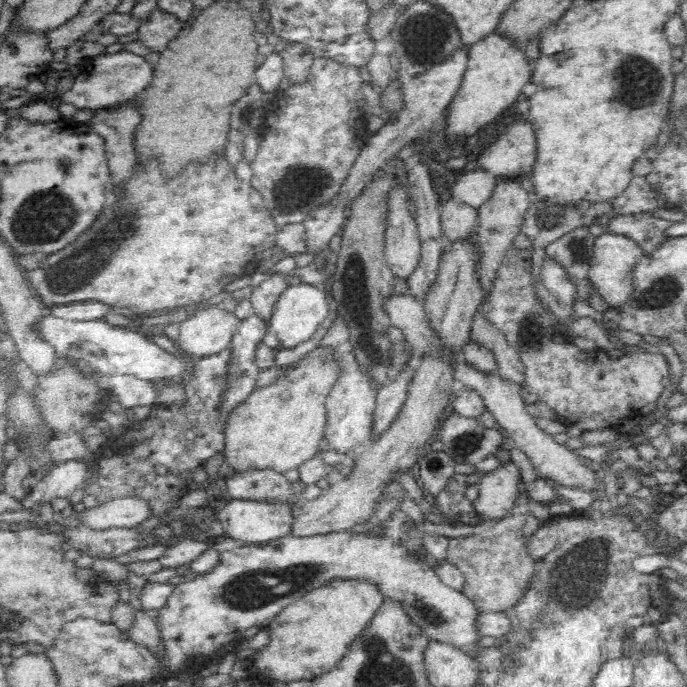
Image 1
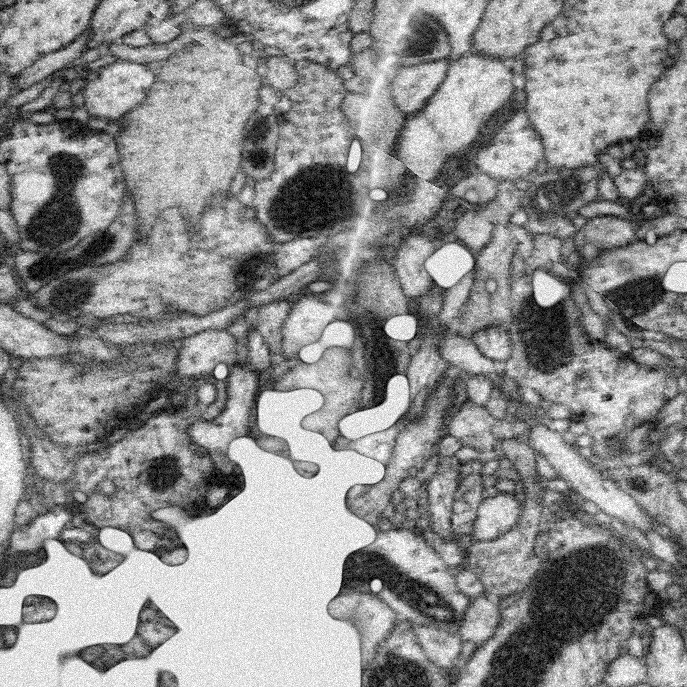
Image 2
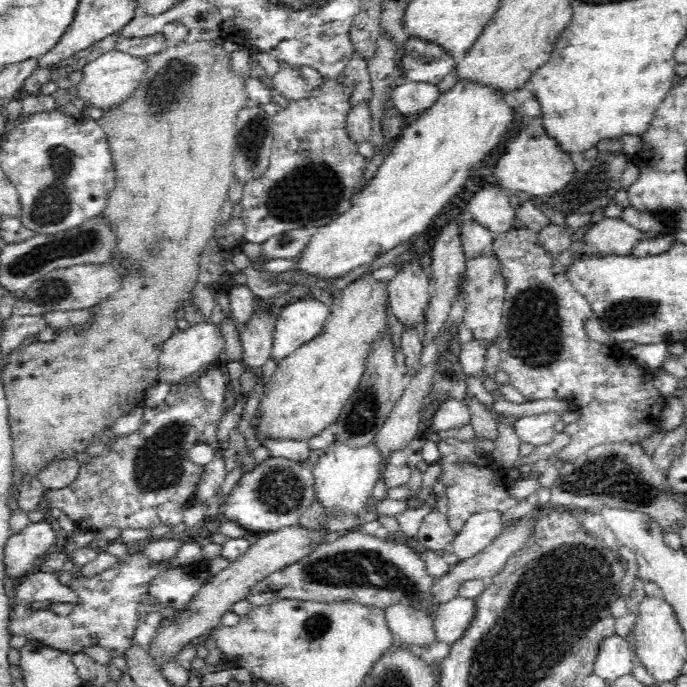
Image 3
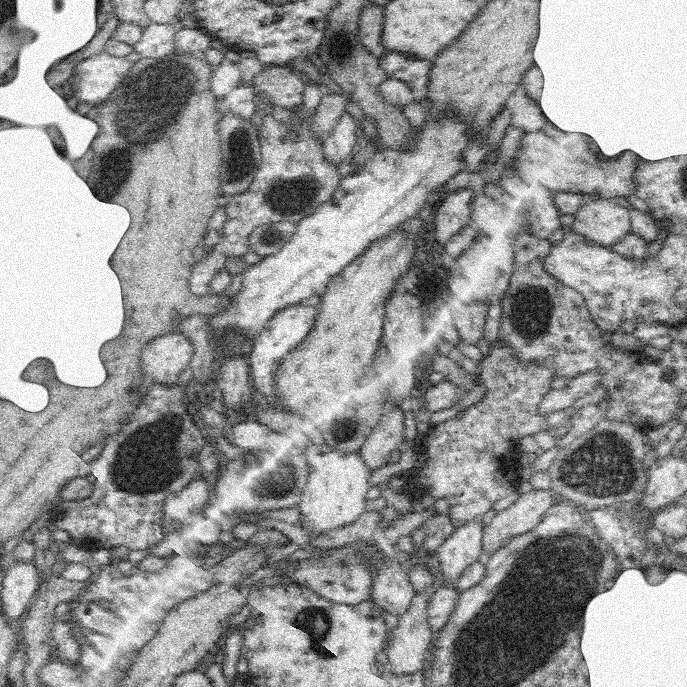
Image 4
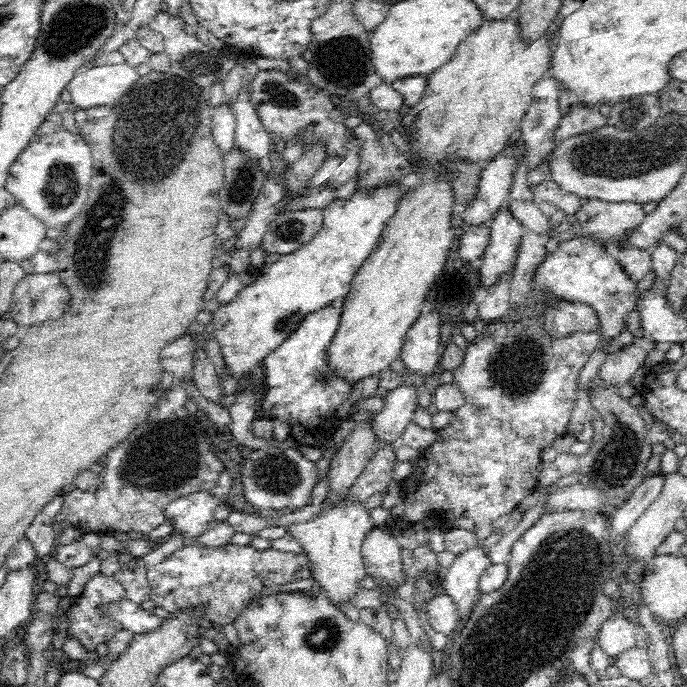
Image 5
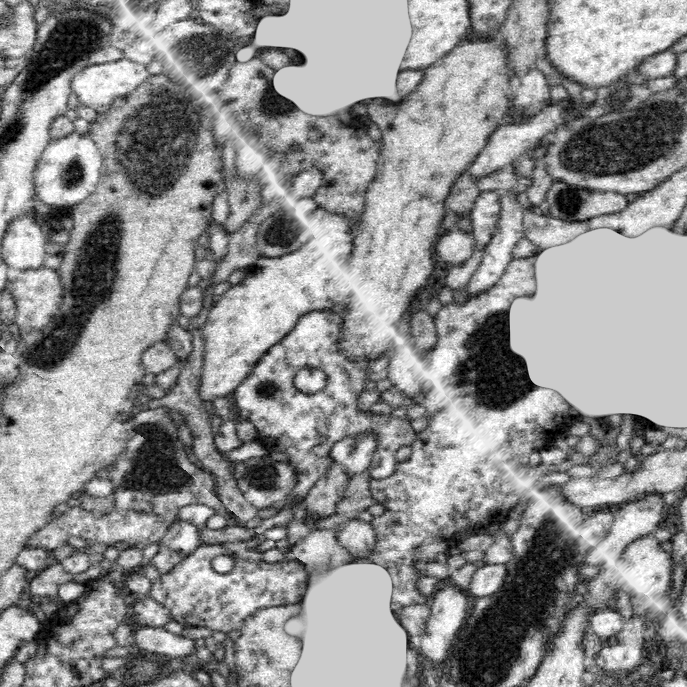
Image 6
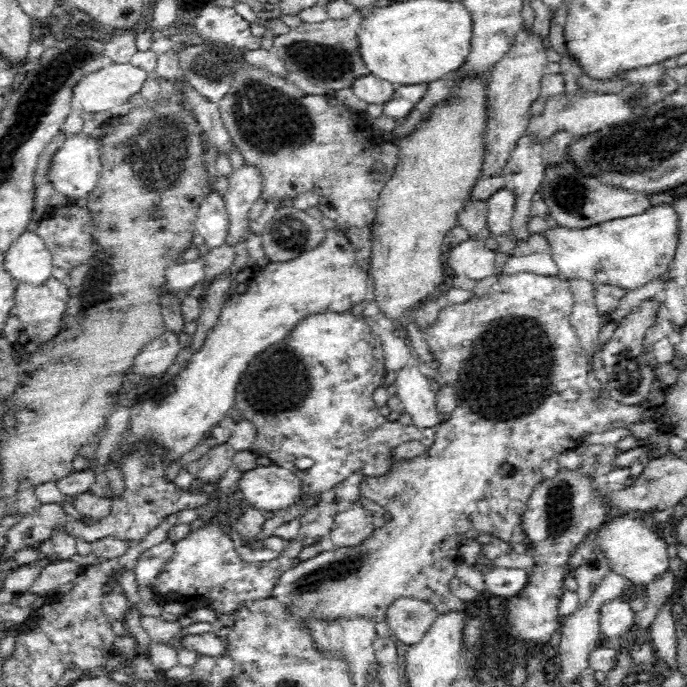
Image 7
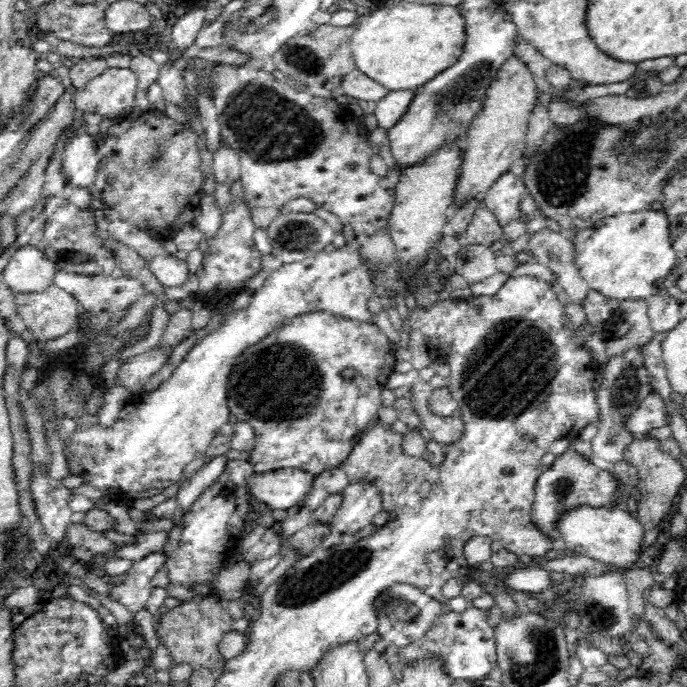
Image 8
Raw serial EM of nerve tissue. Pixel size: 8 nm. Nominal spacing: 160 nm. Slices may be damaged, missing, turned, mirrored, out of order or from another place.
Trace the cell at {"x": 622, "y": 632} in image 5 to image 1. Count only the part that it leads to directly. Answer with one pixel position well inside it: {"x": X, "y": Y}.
{"x": 618, "y": 674}

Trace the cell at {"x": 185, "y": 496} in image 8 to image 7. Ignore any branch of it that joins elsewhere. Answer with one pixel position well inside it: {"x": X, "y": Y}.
{"x": 215, "y": 463}

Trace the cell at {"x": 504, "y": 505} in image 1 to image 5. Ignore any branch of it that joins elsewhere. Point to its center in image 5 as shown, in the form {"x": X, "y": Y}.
{"x": 462, "y": 582}

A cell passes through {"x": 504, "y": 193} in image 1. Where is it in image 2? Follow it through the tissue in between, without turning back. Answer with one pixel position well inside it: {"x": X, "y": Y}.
{"x": 490, "y": 304}

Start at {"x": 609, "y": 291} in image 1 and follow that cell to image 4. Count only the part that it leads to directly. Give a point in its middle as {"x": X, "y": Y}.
{"x": 604, "y": 222}

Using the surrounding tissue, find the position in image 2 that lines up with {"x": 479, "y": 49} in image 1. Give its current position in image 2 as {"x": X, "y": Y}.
{"x": 472, "y": 38}

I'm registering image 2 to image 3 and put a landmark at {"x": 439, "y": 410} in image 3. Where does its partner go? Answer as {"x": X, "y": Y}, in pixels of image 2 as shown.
{"x": 450, "y": 411}

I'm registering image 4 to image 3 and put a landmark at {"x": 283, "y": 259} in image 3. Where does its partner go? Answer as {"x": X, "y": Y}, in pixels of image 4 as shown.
{"x": 270, "y": 257}

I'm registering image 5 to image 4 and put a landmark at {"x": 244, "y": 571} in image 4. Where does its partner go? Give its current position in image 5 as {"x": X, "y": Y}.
{"x": 257, "y": 576}

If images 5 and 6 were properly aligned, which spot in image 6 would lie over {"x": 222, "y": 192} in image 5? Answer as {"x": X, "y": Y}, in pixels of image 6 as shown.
{"x": 226, "y": 185}

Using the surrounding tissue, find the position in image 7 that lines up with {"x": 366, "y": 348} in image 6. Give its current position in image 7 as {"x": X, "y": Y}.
{"x": 370, "y": 350}

